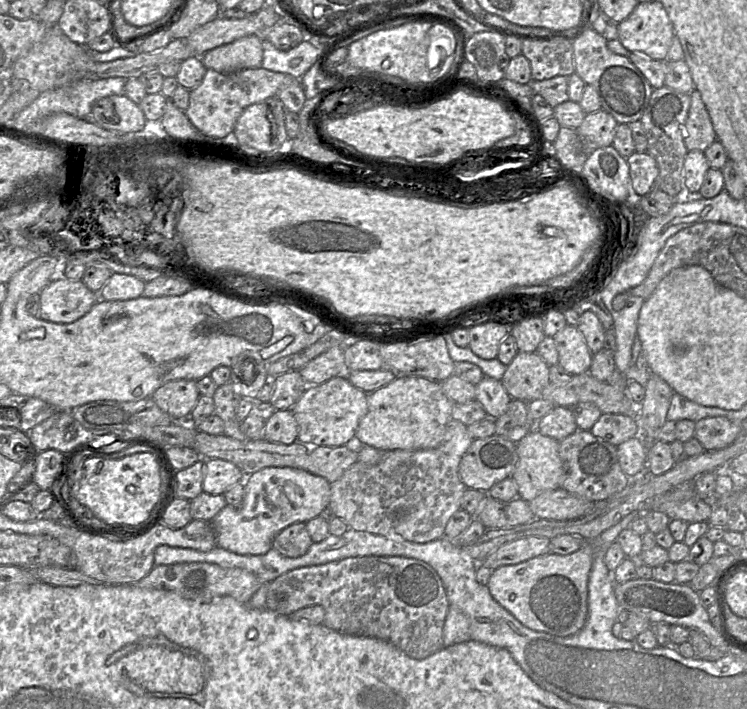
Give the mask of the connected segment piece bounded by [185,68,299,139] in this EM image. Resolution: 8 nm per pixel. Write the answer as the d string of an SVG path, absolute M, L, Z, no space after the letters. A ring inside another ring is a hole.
M264 68L243 69L231 74L207 69L202 83L190 91L185 114L202 134L208 138L222 139L233 132L238 118L248 106L276 97L282 89L298 83L298 80L290 74Z

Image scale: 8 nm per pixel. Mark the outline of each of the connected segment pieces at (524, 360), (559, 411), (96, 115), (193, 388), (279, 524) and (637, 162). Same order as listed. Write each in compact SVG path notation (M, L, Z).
M517 352L516 356L507 365L501 383L512 399L530 402L540 399L542 391L550 383L549 365L535 352Z
M555 406L535 423L535 428L543 435L558 441L576 432L579 428L570 407Z
M125 94L95 101L90 113L82 119L102 128L124 133L147 130L147 119L142 109Z
M180 379L160 386L151 397L174 420L188 420L200 396L196 381Z
M265 467L244 479L245 495L240 505L226 505L210 521L217 545L238 554L264 554L275 536L291 524L319 516L330 501L330 482L294 467Z
M634 152L627 158L631 184L639 196L648 194L656 184L659 169L656 160L647 152Z

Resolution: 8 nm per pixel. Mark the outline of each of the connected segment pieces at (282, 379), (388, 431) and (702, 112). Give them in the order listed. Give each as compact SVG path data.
M298 370L276 376L270 403L276 410L291 409L307 384Z
M397 376L387 385L367 394L368 411L360 420L355 433L355 437L363 444L382 451L422 450L435 448L444 439L454 403L444 394L440 382L419 376Z
M698 90L690 93L691 104L684 125L684 143L688 151L705 151L717 140L710 116Z

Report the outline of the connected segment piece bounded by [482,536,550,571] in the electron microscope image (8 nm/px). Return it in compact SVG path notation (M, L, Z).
M528 536L503 544L490 553L482 563L492 571L505 565L515 565L550 552L550 539Z

